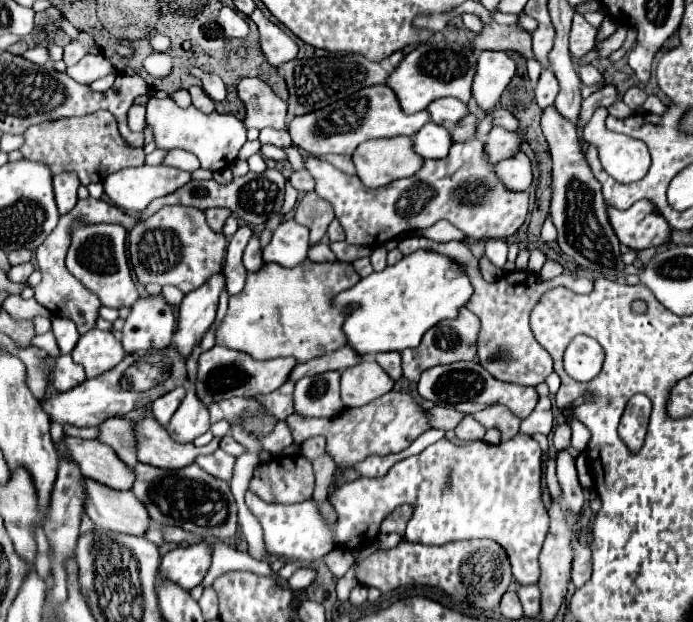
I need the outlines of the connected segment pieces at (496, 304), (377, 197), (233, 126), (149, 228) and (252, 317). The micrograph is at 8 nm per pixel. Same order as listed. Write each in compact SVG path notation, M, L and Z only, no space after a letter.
M406 237L398 243L398 249L406 255L418 249L432 249L448 255L450 259L458 261L464 265L472 285L474 285L474 295L466 303L466 307L480 317L482 329L478 337L478 359L484 369L488 369L496 379L508 381L508 383L518 383L518 385L538 385L542 383L550 373L552 373L552 359L548 357L548 351L534 339L532 329L528 329L528 317L534 305L540 301L540 297L556 287L566 287L574 293L590 293L592 281L584 277L570 277L570 275L558 275L552 281L544 281L538 275L530 271L512 271L506 273L502 279L494 283L486 283L480 275L478 261L470 253L470 249L462 241L446 241L438 243L426 237Z
M480 139L454 143L448 157L426 159L416 175L378 189L368 189L356 175L346 175L314 157L306 157L306 169L316 179L316 193L332 203L350 245L380 247L402 233L430 227L440 219L450 221L472 239L512 237L528 217L530 195L528 191L510 191L504 187L484 147Z
M150 99L146 109L146 121L152 125L154 141L158 149L184 149L198 157L200 167L208 171L218 171L224 167L230 167L240 151L240 147L246 143L246 129L240 119L234 115L220 115L210 113L204 115L192 105L188 109L180 109L172 99Z
M162 207L154 217L134 227L128 235L128 255L132 269L142 285L174 285L184 293L198 289L210 275L222 269L226 251L226 239L222 233L214 233L200 209L186 207Z
M302 261L296 267L266 263L258 273L248 273L246 289L230 297L216 343L250 353L254 359L294 357L298 363L332 353L346 345L342 325L348 313L332 305L334 297L358 283L358 273L344 261Z

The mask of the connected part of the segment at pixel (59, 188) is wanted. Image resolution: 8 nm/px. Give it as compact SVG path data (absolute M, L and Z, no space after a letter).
M60 173L58 177L54 177L54 193L56 193L56 203L58 203L58 211L60 213L68 213L78 197L76 197L76 189L80 187L80 181L76 177L76 173Z

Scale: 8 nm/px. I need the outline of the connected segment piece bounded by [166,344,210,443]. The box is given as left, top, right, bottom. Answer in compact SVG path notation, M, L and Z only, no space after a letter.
M199 344L188 357L188 383L186 383L186 397L180 403L180 409L172 415L170 423L166 425L168 435L178 443L190 443L198 435L206 433L210 429L208 409L196 395L196 373L198 373L198 357L200 357Z

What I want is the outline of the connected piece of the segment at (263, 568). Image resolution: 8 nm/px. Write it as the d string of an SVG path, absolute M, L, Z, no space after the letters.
M208 539L210 545L214 547L214 553L212 553L212 565L210 565L210 571L206 575L206 579L202 581L204 587L212 585L214 583L214 577L226 573L226 571L232 571L232 569L246 569L246 571L254 571L258 575L270 575L270 577L276 577L276 573L270 569L268 563L262 563L262 561L256 561L252 559L248 553L244 551L236 551L232 547L228 547L226 543L220 543L216 539Z

